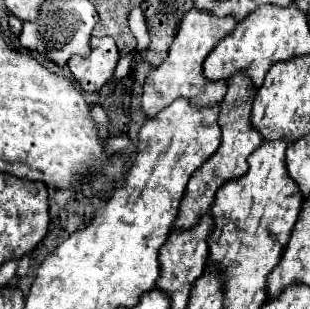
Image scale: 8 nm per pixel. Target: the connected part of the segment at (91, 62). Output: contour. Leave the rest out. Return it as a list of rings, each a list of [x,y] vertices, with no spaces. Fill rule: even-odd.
[[[93,37],[91,55],[69,59],[69,69],[83,91],[99,91],[115,73],[119,61],[119,49],[113,37]]]

